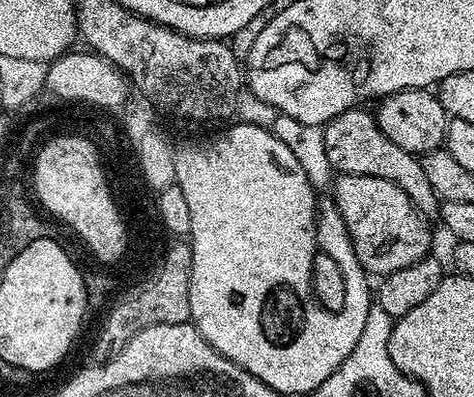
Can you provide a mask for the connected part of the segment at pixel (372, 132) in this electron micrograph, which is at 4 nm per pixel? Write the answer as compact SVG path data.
M369 109L344 111L339 113L339 117L324 124L323 145L327 151L327 161L331 161L334 172L342 175L383 177L383 181L399 185L399 189L407 193L407 197L422 216L436 216L439 211L439 200L435 189L431 189L431 181L427 181L427 173L423 173L420 158L407 149L399 149L395 141L391 141L381 133L374 112L365 110Z

